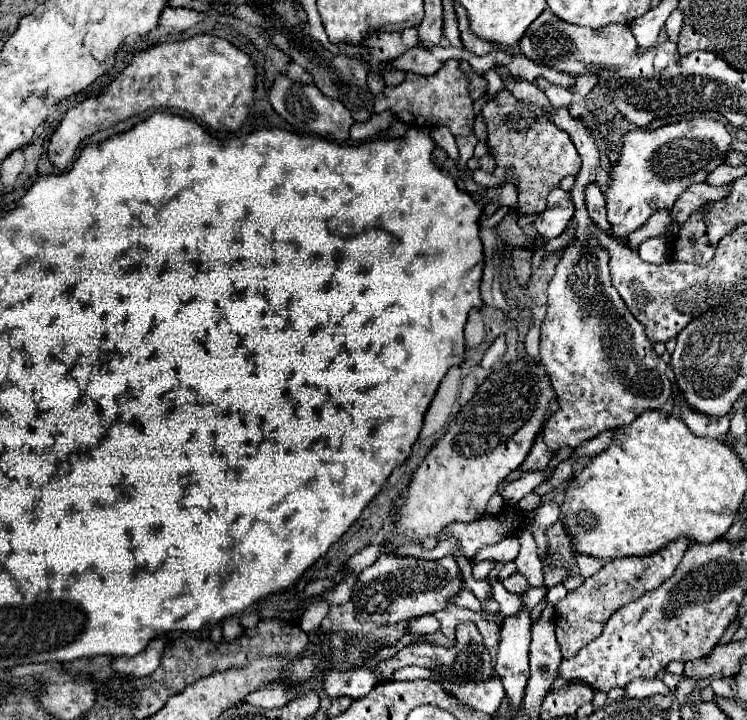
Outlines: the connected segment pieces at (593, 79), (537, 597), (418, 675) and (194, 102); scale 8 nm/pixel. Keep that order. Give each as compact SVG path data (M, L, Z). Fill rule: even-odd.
M584 74L577 77L575 86L571 88L571 91L577 91L580 95L586 96L589 94L597 83L599 76L597 74Z
M529 588L527 592L525 592L525 596L523 596L523 604L529 608L529 610L533 610L543 598L545 598L545 594L547 594L547 588Z
M407 666L405 668L401 668L399 672L395 672L393 674L393 678L396 681L406 681L406 680L414 680L414 679L430 679L430 671L419 666Z
M201 34L183 42L155 44L149 50L139 52L103 90L103 96L87 98L65 114L61 126L57 126L49 140L49 162L59 170L67 170L75 160L75 150L87 136L151 108L183 110L215 130L237 130L253 104L253 88L255 68L249 56L223 38Z

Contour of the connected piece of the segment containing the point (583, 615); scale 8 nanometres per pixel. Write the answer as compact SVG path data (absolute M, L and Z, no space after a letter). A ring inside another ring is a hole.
M685 538L671 542L661 552L647 556L647 558L619 558L613 562L607 562L603 570L599 570L595 576L587 578L579 588L567 592L563 600L555 606L555 636L561 648L563 658L575 656L583 646L587 646L591 640L599 638L603 632L605 622L613 612L617 612L621 606L637 600L643 596L643 592L649 592L667 580L681 562L689 542ZM665 558L665 562L661 560Z

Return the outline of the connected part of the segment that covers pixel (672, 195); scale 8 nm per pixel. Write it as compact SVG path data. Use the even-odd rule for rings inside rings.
M697 118L697 120L685 120L685 122L675 122L661 126L657 130L643 130L637 128L629 132L623 140L623 152L619 154L617 164L611 168L611 186L605 190L607 198L607 212L609 212L609 222L613 228L617 228L617 238L625 240L631 232L639 230L651 214L657 210L671 210L677 196L695 182L703 182L711 170L721 166L731 150L731 134L725 128L723 122L719 120L709 120L709 118Z

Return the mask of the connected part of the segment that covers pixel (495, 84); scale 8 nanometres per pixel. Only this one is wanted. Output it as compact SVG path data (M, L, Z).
M493 68L493 70L489 70L489 72L485 74L485 78L487 78L487 82L489 82L489 90L487 90L489 96L495 96L495 92L501 92L501 90L505 88L505 84L503 84L503 80L501 80L501 76L505 76L505 74L509 74L507 68Z

